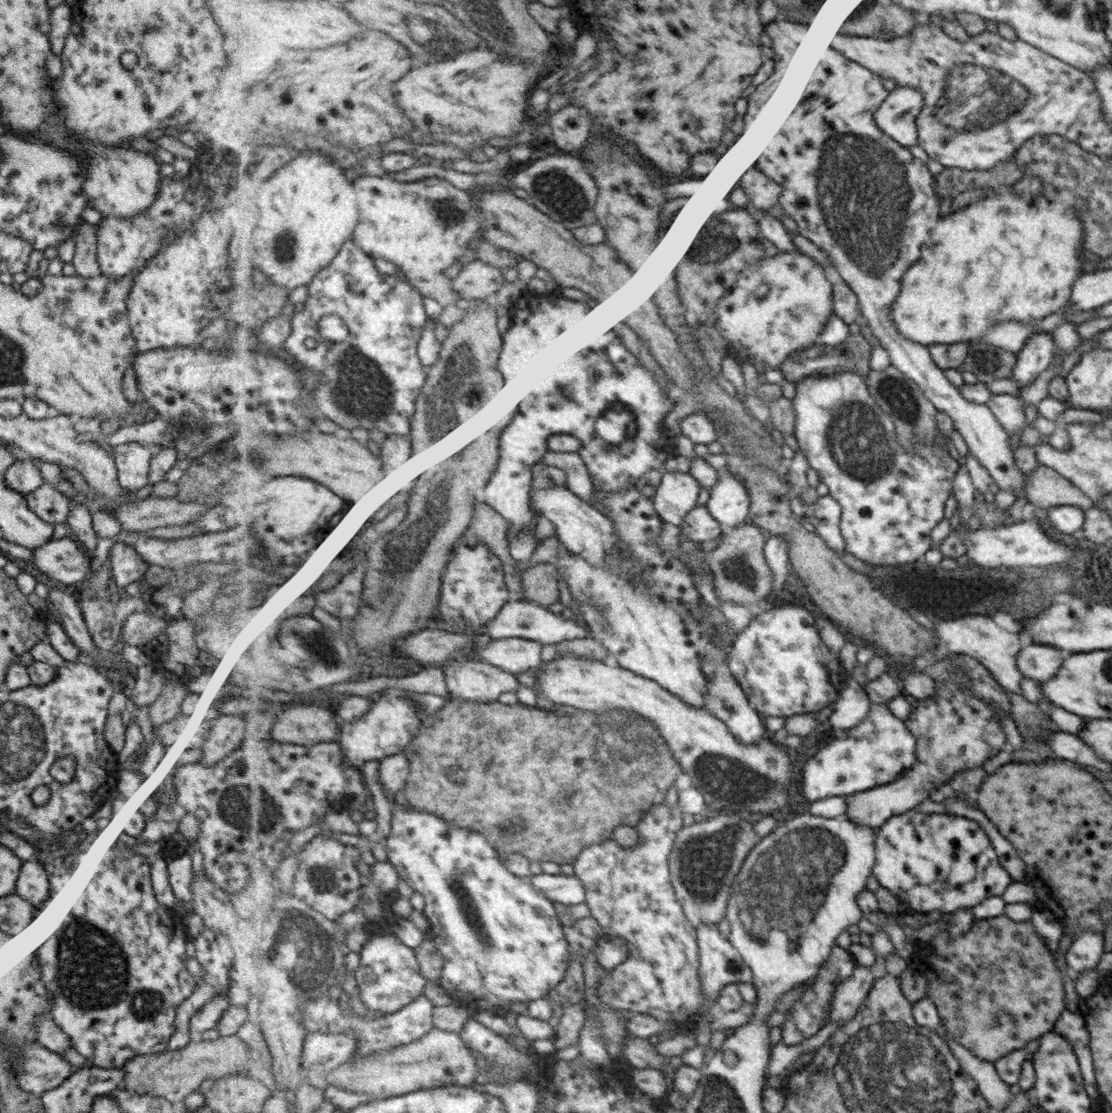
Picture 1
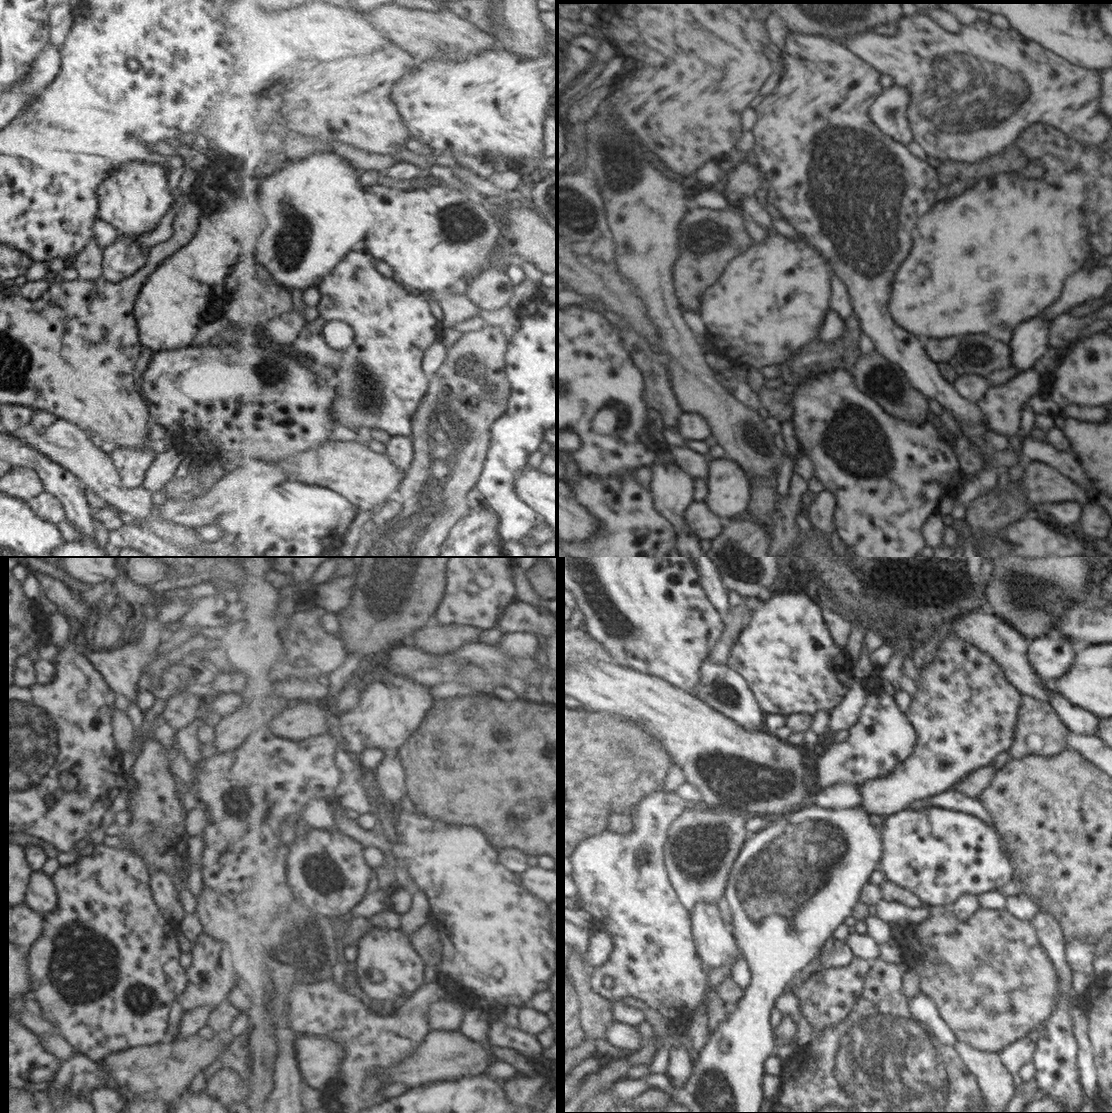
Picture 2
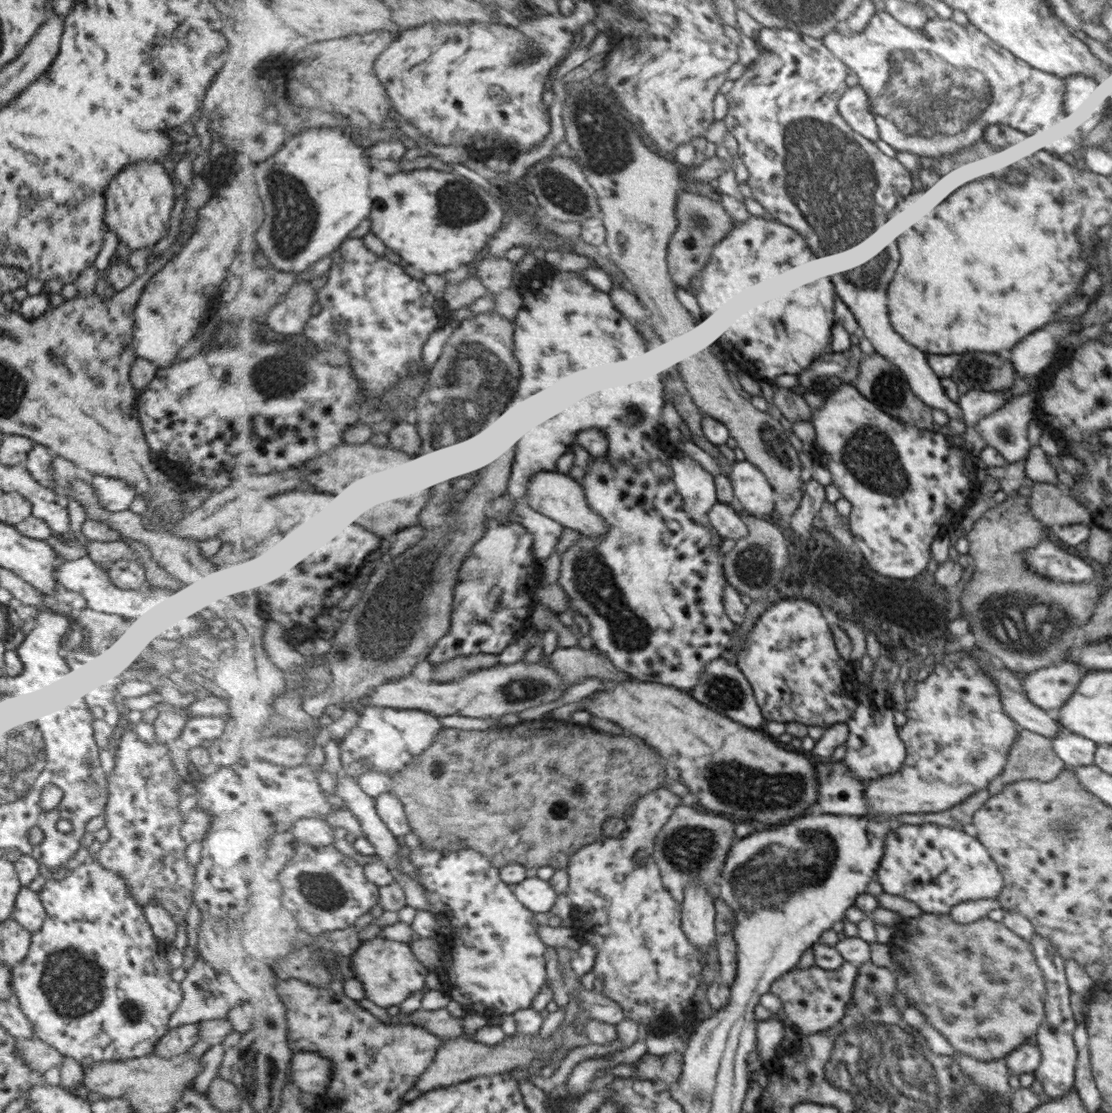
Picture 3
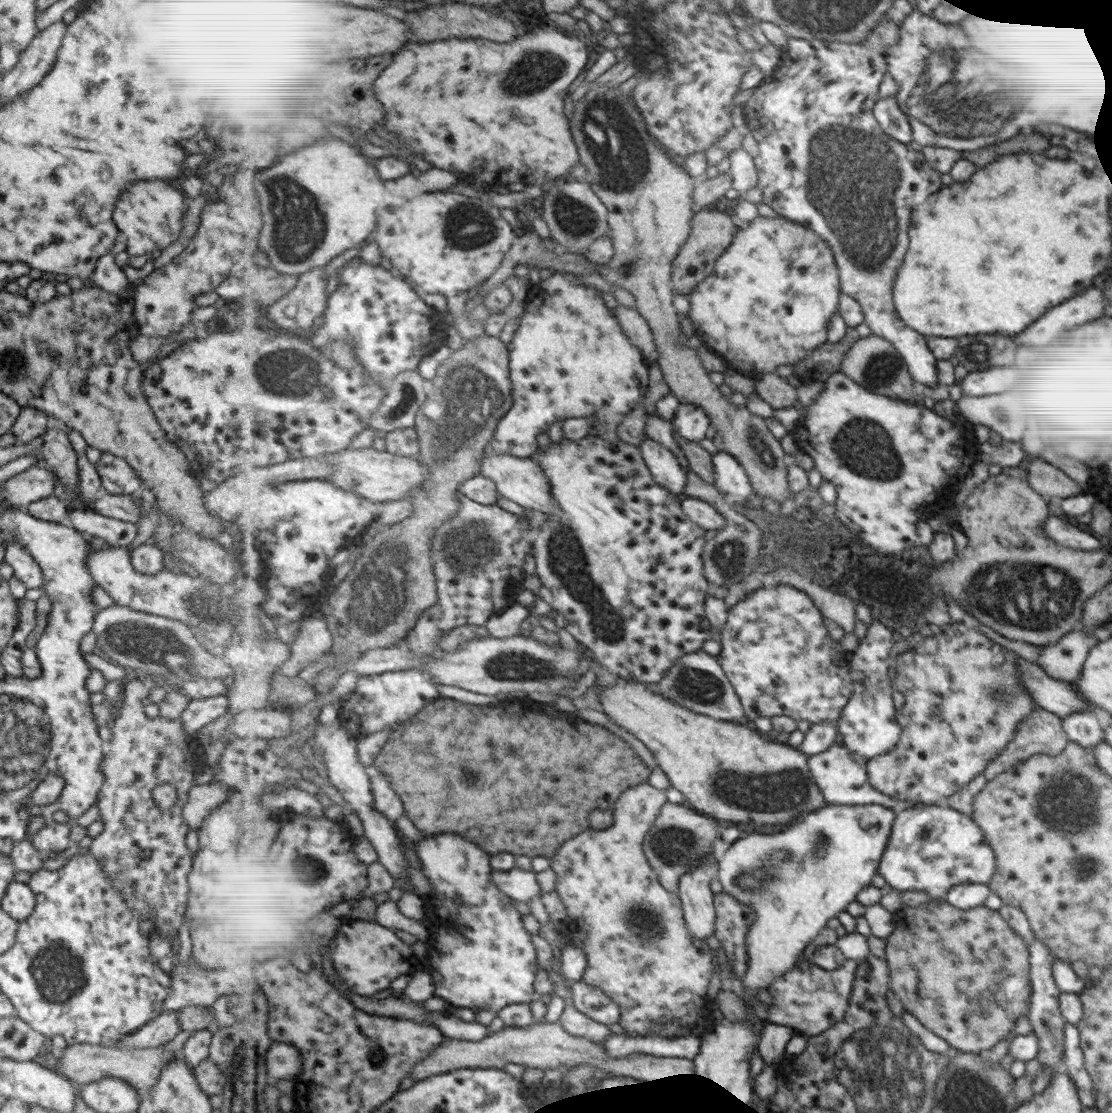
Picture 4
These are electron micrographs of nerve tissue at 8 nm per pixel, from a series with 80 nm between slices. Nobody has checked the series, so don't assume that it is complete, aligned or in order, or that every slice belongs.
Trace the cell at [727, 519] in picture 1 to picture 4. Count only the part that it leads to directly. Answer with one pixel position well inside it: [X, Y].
[732, 479]

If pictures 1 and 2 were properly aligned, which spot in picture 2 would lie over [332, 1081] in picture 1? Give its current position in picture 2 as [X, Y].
[336, 1077]

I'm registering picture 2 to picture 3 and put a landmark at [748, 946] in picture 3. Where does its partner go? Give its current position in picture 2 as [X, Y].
[760, 947]

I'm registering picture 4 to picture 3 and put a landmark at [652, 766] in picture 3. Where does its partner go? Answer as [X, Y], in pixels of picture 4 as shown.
[639, 762]

